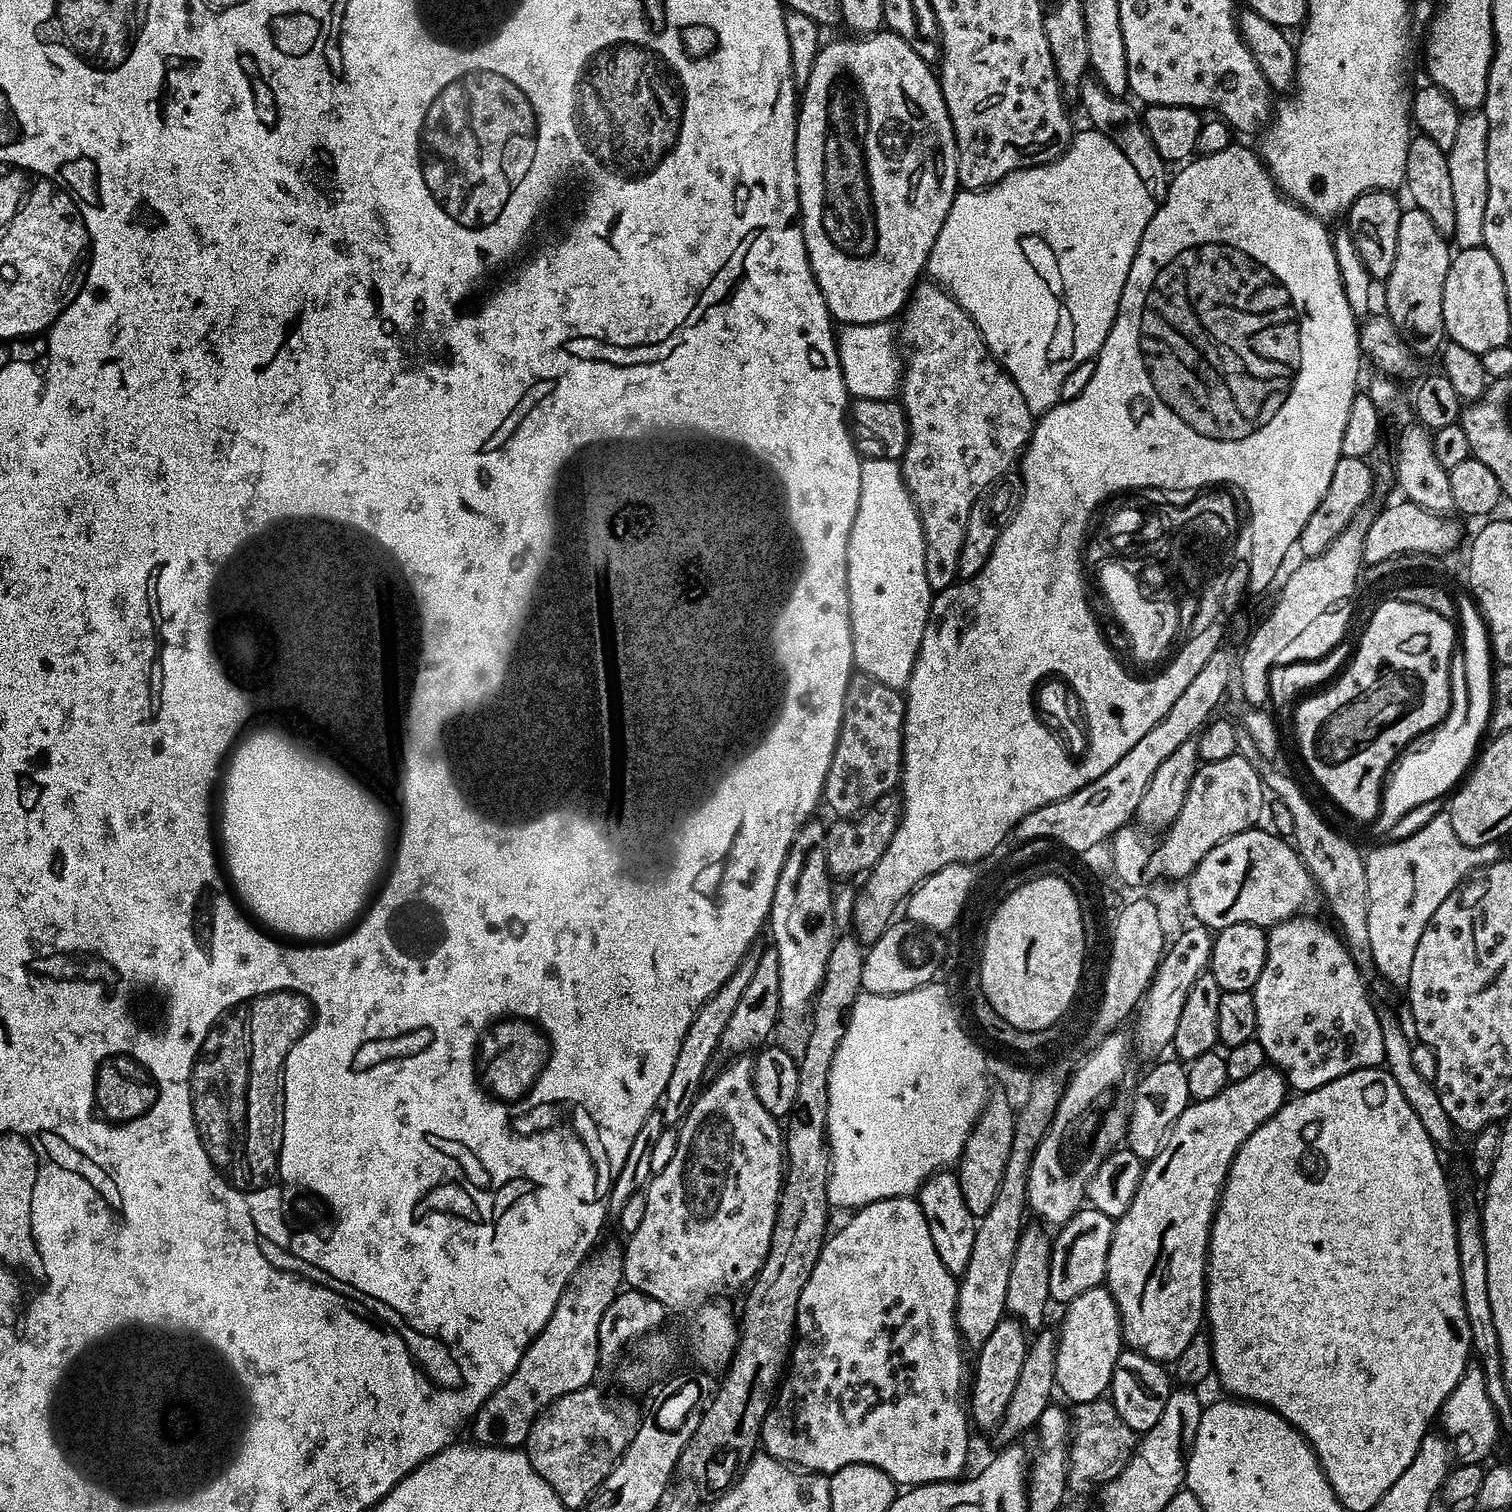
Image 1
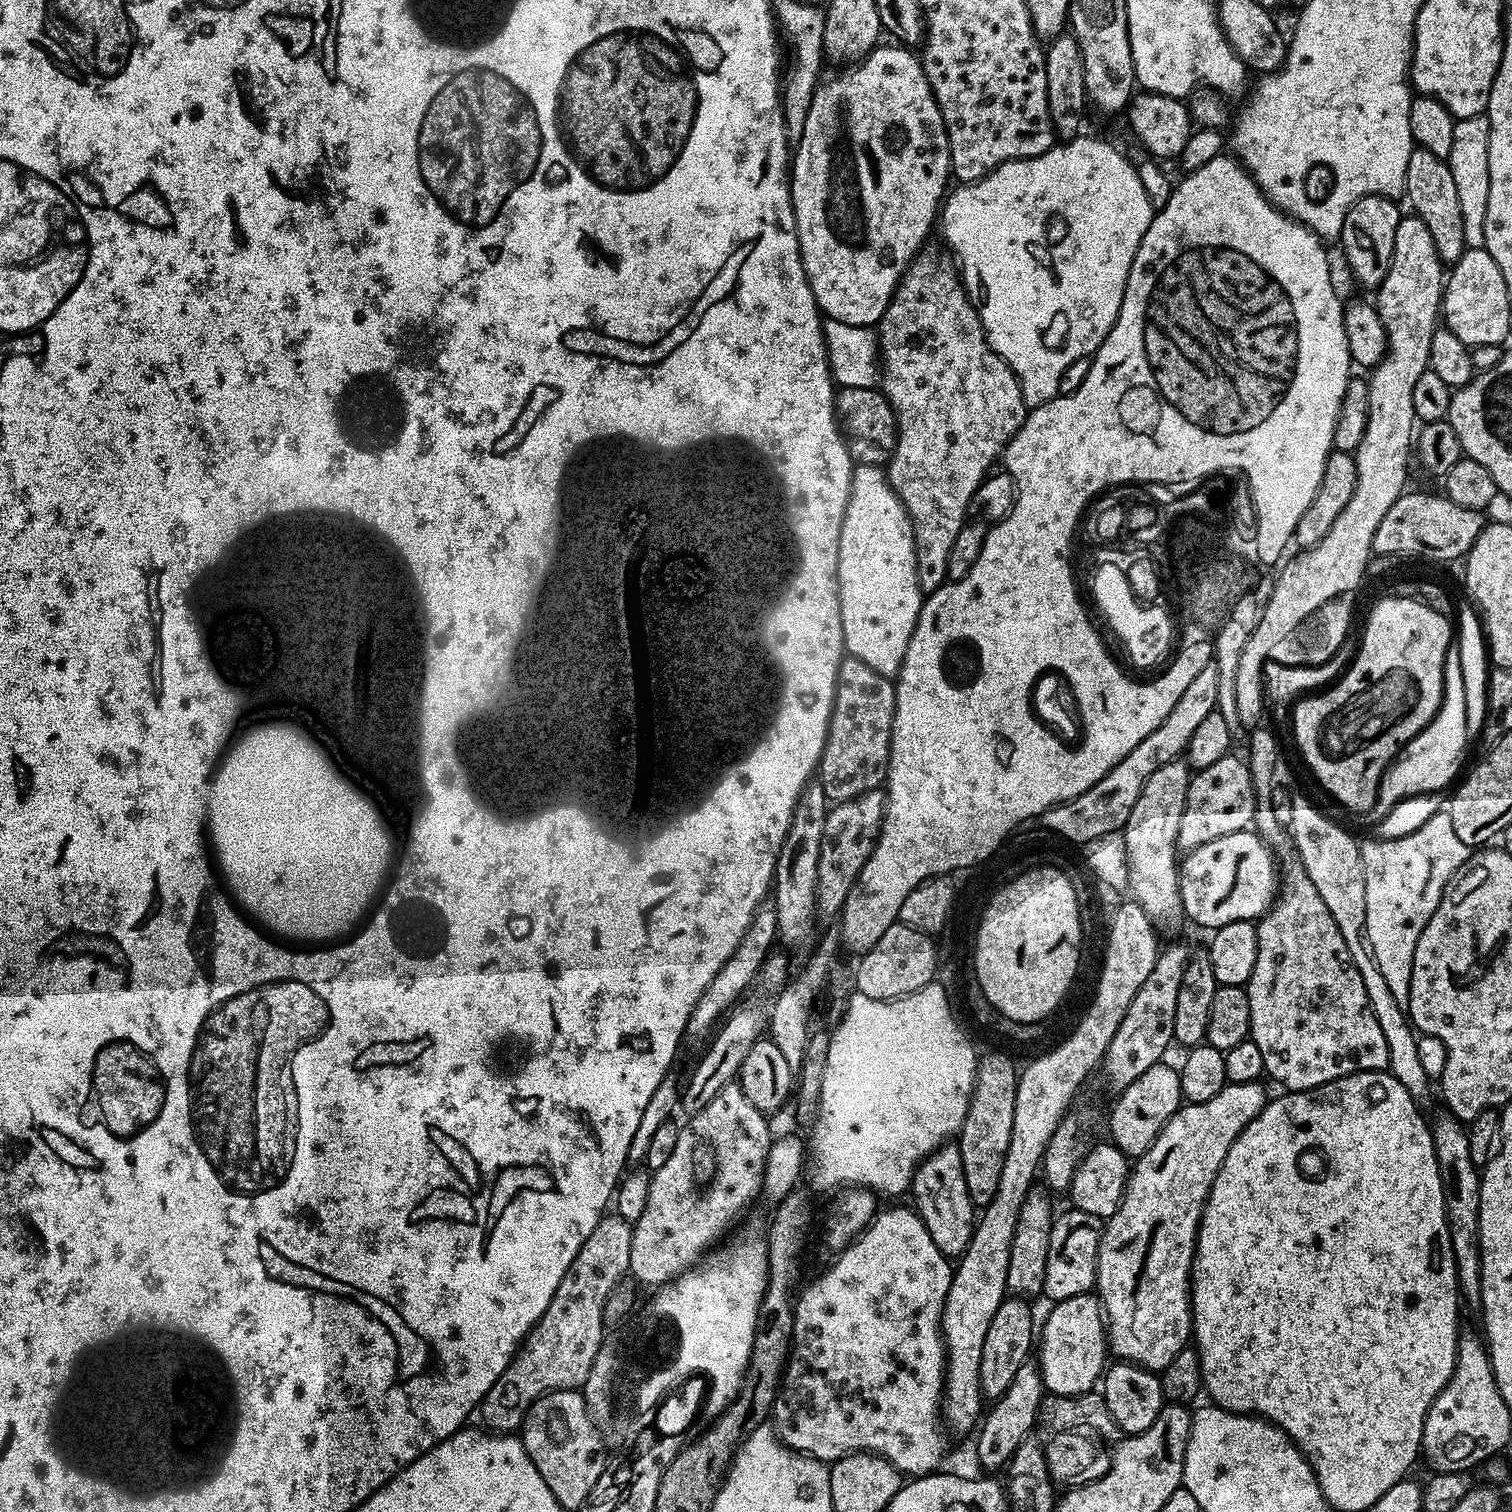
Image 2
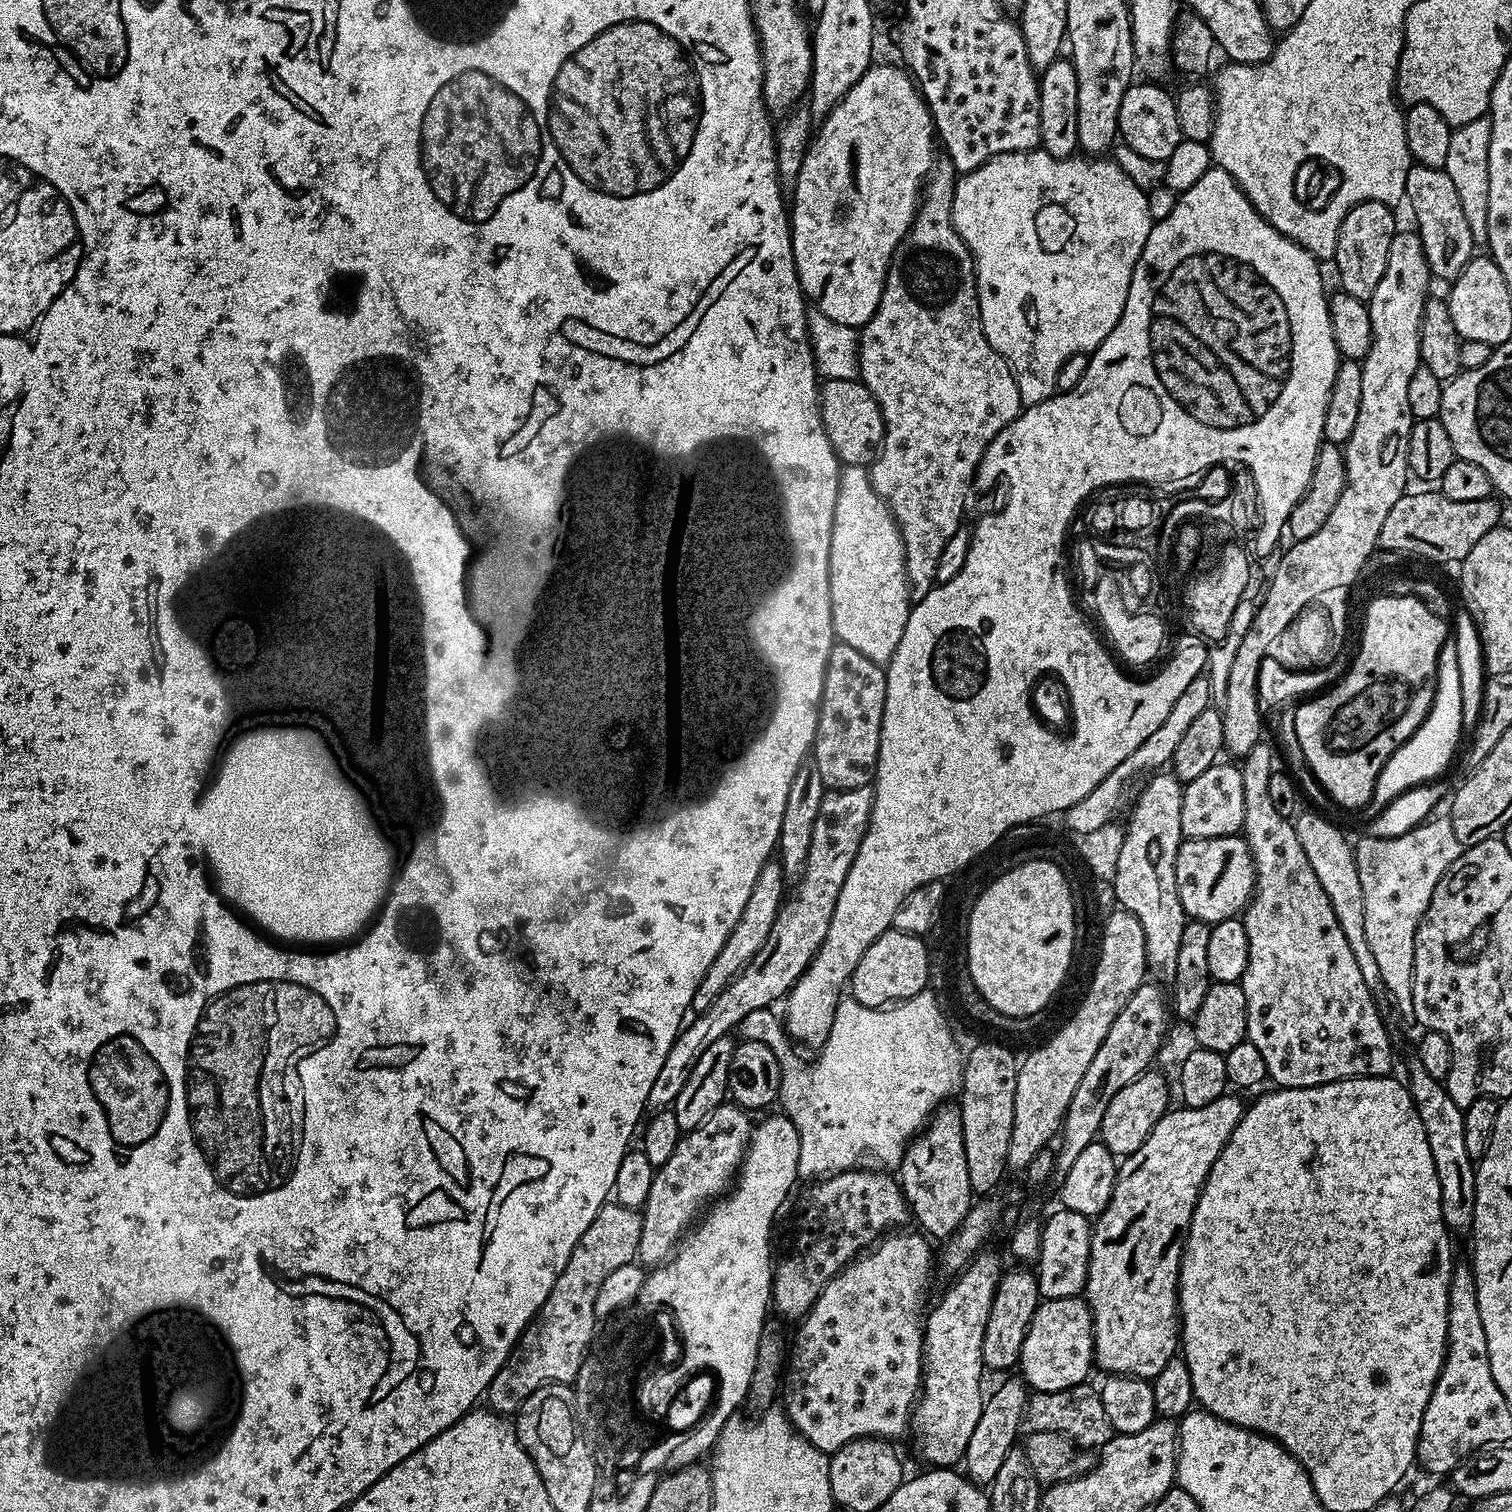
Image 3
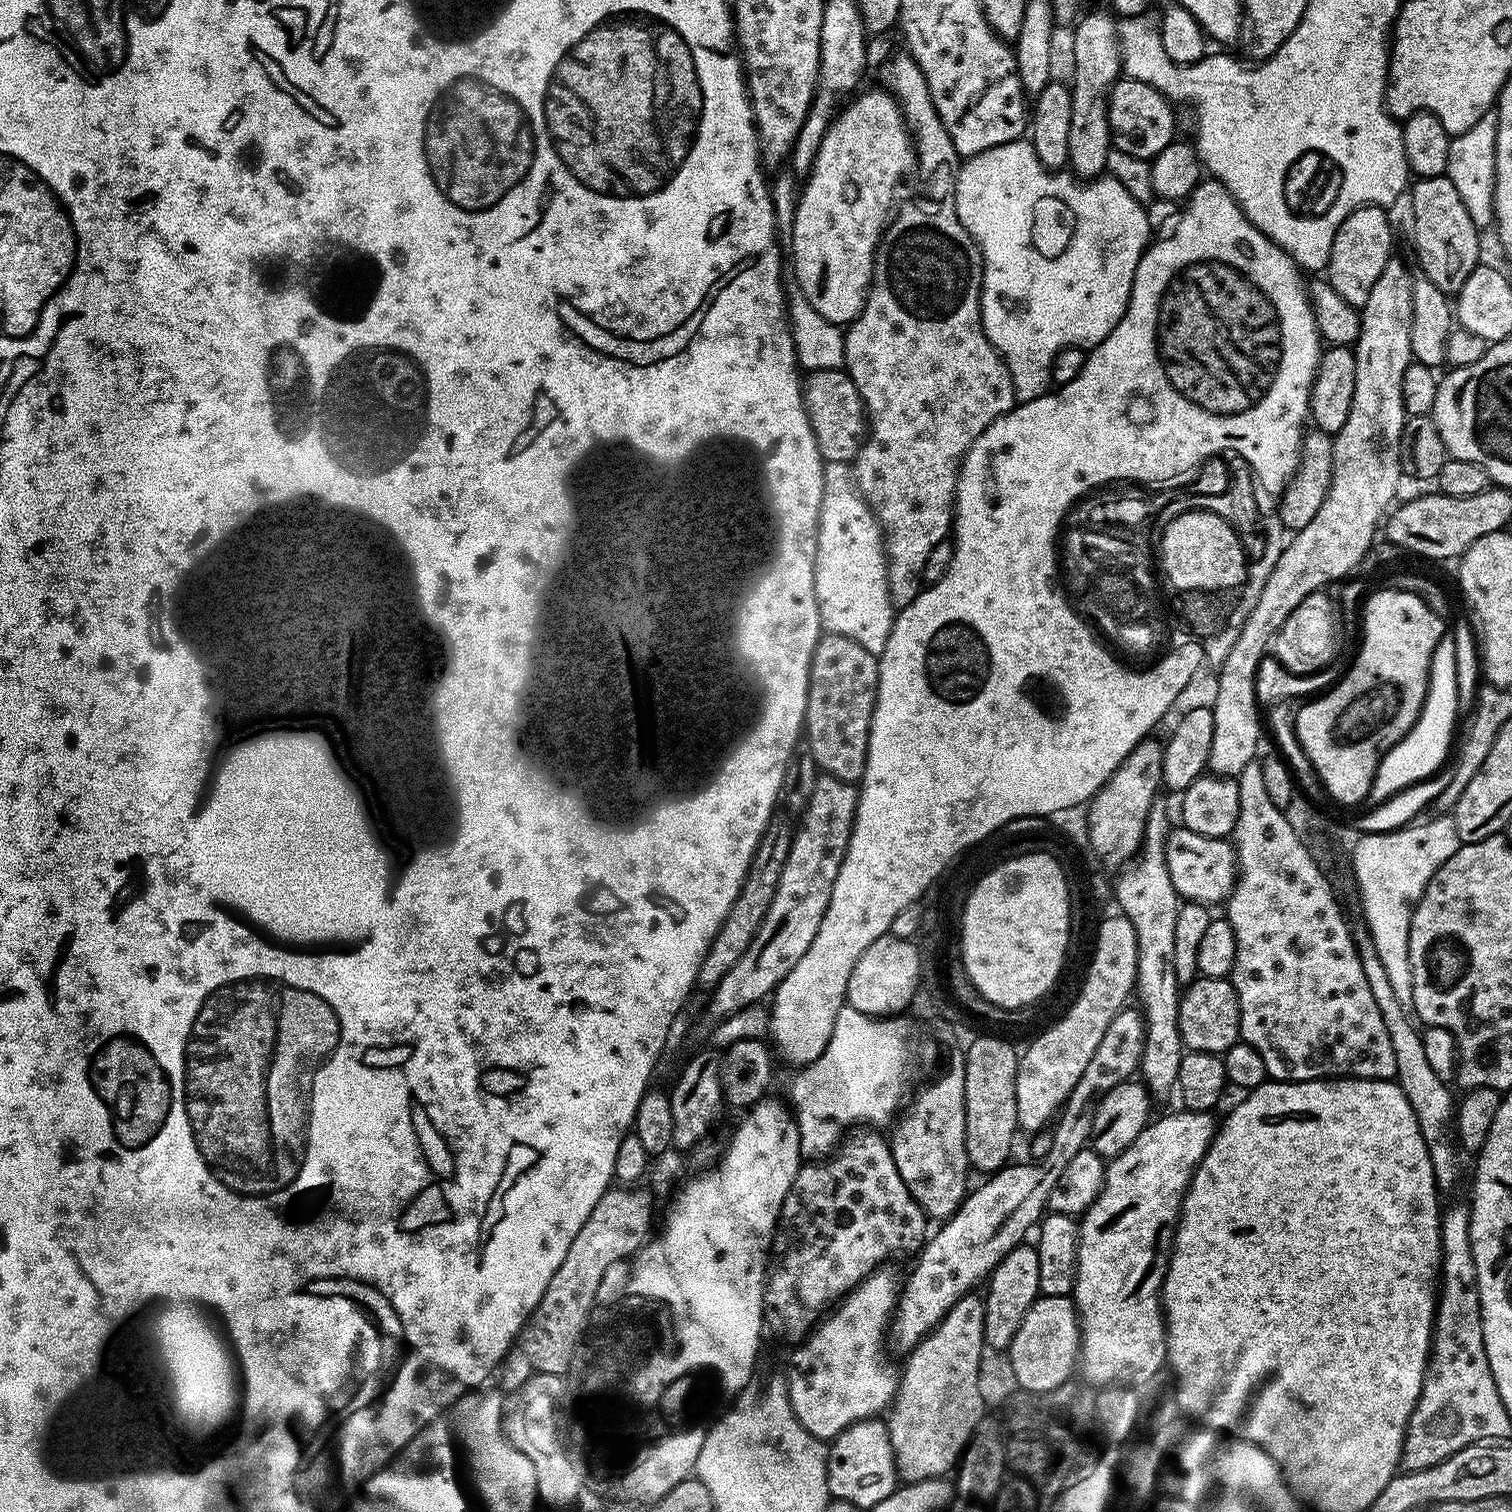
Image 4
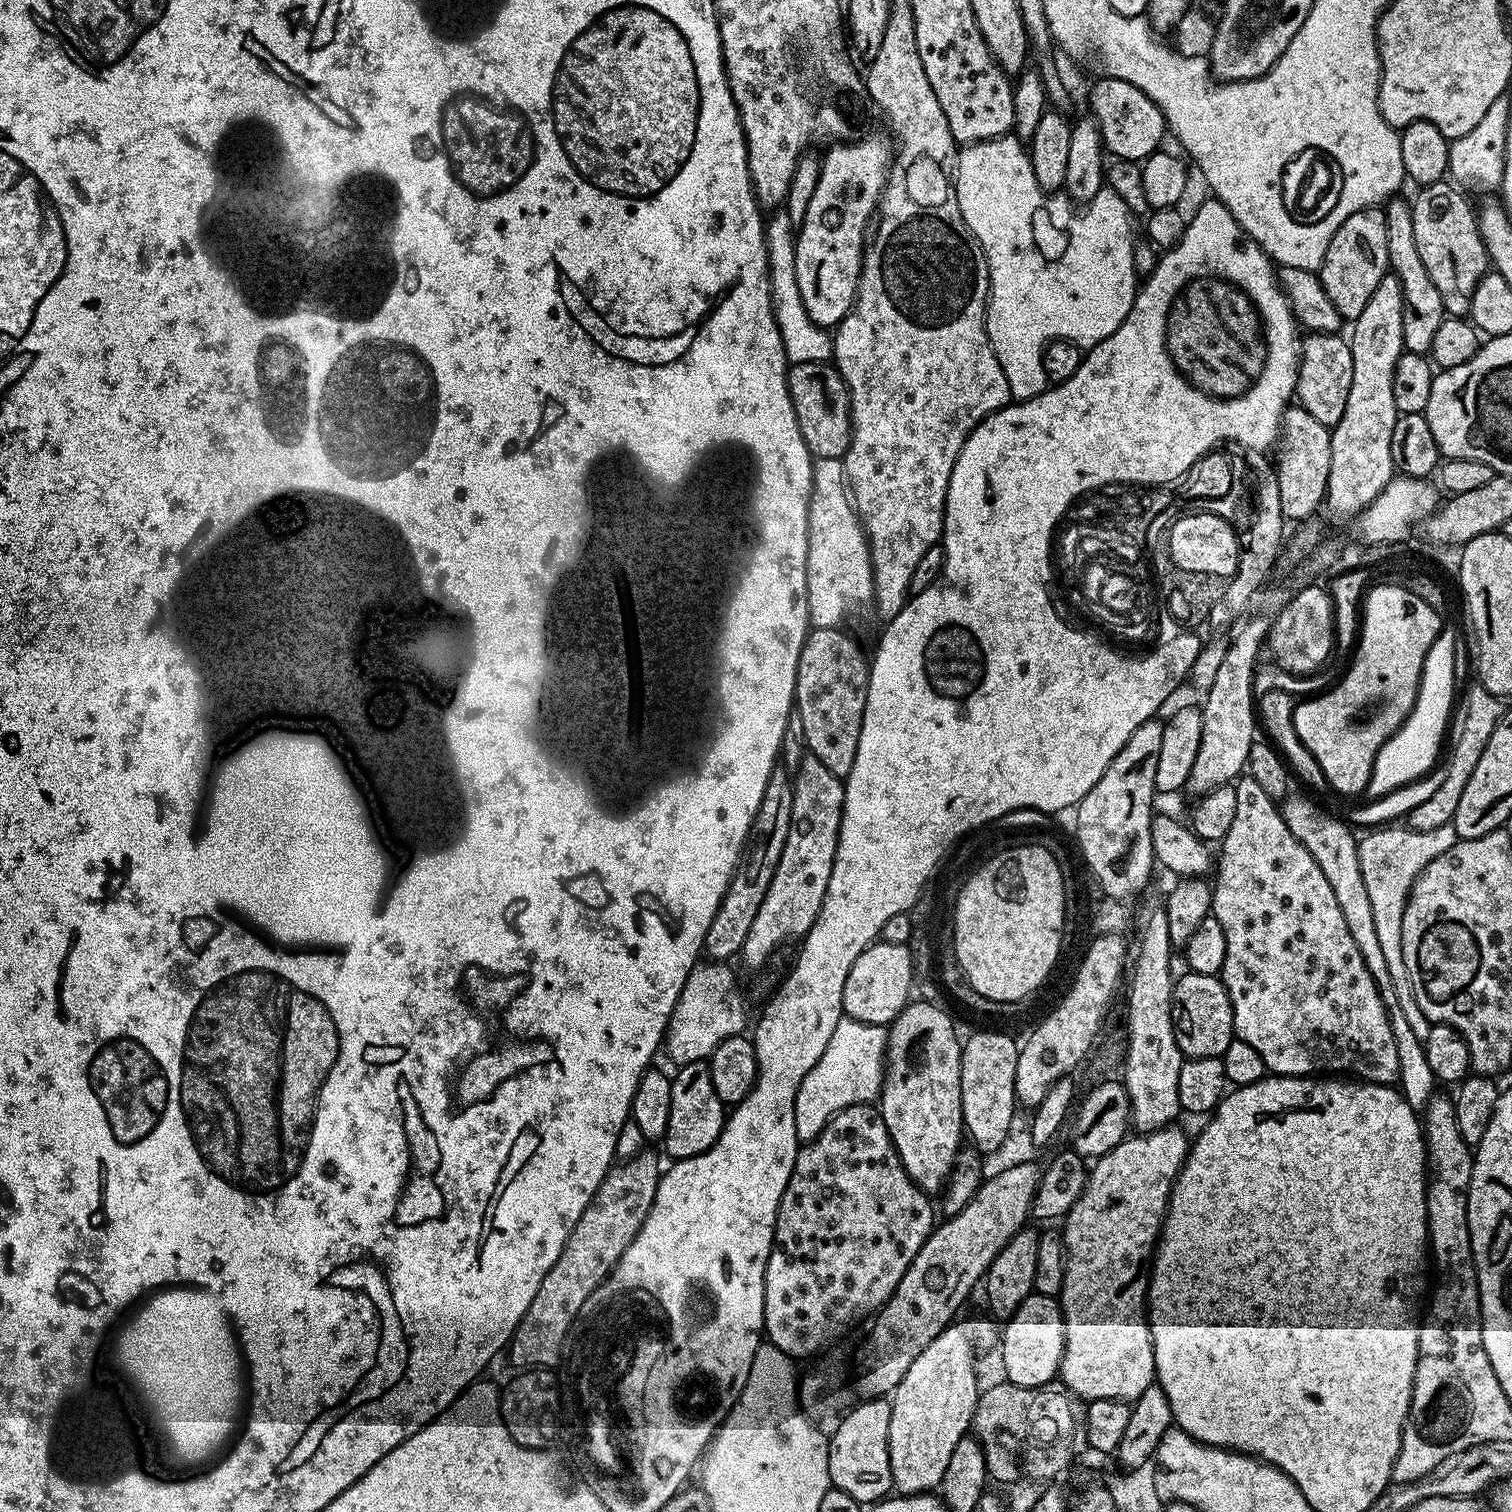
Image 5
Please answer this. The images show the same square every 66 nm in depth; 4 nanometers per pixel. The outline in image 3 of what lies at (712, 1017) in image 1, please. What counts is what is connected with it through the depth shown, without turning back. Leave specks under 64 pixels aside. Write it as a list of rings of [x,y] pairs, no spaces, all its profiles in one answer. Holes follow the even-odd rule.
[[[776,858],[767,860],[758,874],[758,882],[754,882],[754,890],[750,890],[750,898],[746,901],[746,910],[742,910],[742,918],[738,926],[730,930],[730,938],[726,938],[726,946],[718,950],[718,958],[714,958],[710,970],[706,970],[698,990],[694,990],[691,1006],[693,1013],[699,1014],[710,1010],[714,998],[718,998],[718,994],[722,994],[722,990],[726,990],[730,982],[734,982],[736,975],[747,966],[750,958],[754,958],[754,954],[762,950],[762,942],[766,942],[767,936],[770,935],[770,926],[774,926],[780,913],[780,905],[786,899],[784,881],[786,875],[781,861]]]

